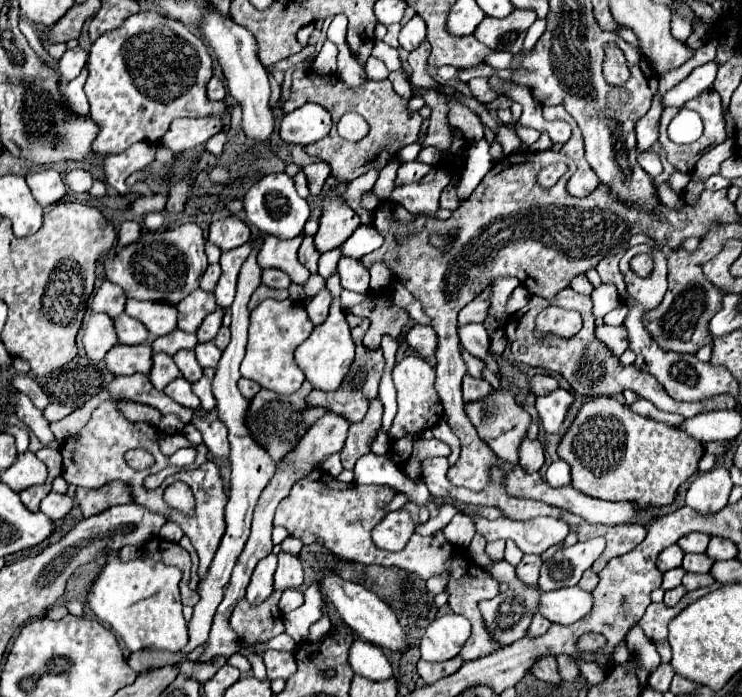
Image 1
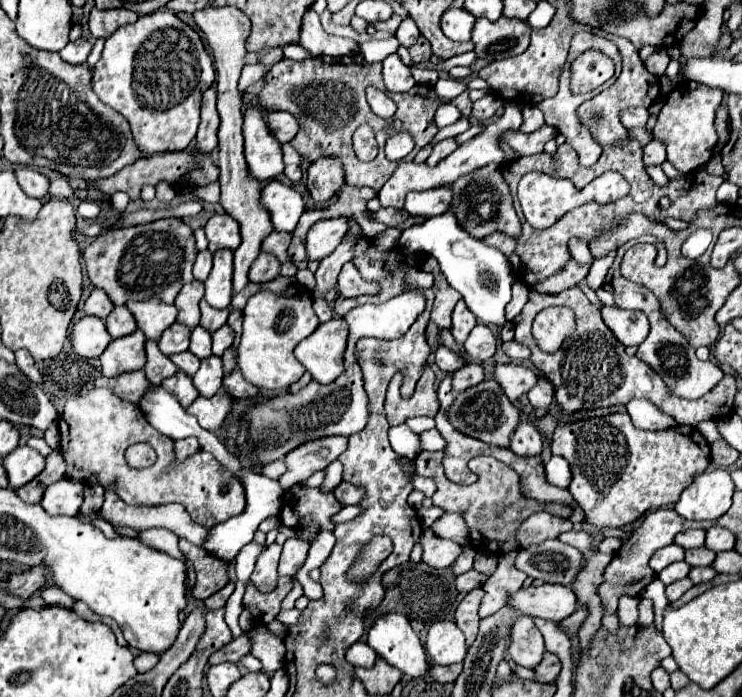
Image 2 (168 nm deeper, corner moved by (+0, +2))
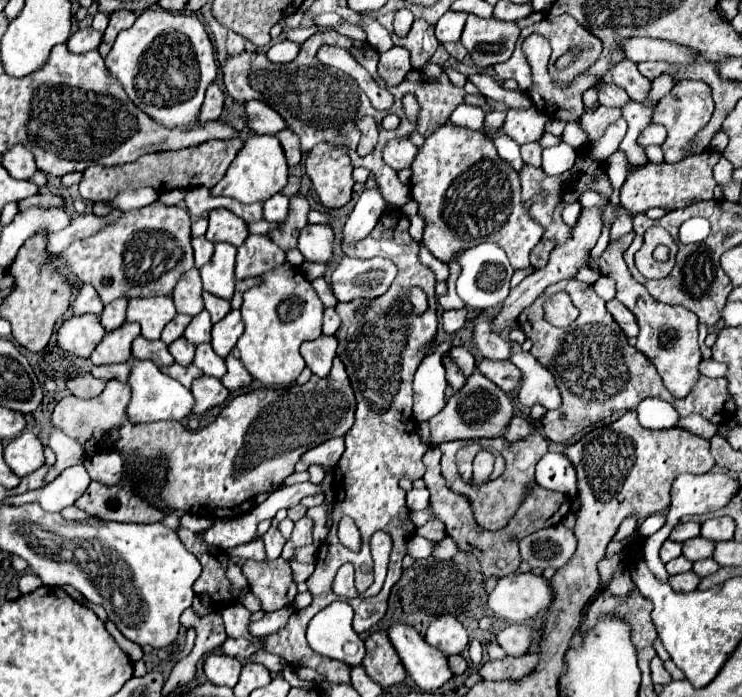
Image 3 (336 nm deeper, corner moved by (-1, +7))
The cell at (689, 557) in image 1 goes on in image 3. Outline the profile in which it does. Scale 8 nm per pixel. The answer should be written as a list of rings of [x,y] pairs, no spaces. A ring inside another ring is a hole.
[[[701,536],[683,542],[683,556],[687,560],[691,560],[691,562],[697,562],[697,560],[703,560],[703,558],[711,558],[713,550],[715,550],[715,544],[711,540],[701,538]]]

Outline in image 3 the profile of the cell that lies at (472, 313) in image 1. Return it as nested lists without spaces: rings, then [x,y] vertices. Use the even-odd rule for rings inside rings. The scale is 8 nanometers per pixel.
[[[461,308],[461,310],[445,310],[443,312],[443,330],[447,334],[453,334],[457,332],[467,320],[467,310]]]

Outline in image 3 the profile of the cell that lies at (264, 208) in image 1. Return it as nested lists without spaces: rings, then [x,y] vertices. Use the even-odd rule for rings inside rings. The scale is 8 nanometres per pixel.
[[[275,194],[263,204],[263,218],[267,222],[281,222],[287,216],[289,198],[285,194]]]

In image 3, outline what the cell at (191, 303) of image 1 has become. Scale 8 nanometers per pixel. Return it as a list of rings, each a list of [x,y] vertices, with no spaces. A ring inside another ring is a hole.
[[[191,268],[181,276],[177,286],[173,288],[173,302],[179,314],[195,316],[203,310],[203,298],[201,298],[201,276],[197,268]],[[201,308],[201,310],[199,310]]]

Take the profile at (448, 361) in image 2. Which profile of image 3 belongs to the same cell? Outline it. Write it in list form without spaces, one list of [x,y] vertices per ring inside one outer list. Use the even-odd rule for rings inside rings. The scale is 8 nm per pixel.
[[[453,346],[453,348],[451,348],[451,358],[453,358],[453,362],[461,368],[461,372],[465,374],[465,378],[469,378],[469,376],[475,372],[475,366],[473,366],[473,354],[471,354],[467,348]]]

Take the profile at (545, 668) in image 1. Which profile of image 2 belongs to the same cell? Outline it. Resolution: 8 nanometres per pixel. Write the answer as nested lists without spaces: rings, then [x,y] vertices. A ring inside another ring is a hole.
[[[518,617],[514,627],[512,627],[512,643],[508,645],[508,653],[510,657],[528,669],[534,669],[544,653],[544,637],[542,633],[536,629],[534,621],[530,617]]]

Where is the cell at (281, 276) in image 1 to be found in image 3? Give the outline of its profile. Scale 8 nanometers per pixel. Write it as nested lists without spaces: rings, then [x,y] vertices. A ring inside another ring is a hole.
[[[249,236],[237,248],[235,280],[261,276],[263,272],[285,262],[285,252],[271,242],[269,236]]]

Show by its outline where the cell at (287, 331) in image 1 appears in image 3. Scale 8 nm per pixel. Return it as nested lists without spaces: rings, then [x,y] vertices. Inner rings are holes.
[[[281,264],[261,274],[261,280],[259,286],[243,294],[241,314],[245,320],[245,332],[239,338],[237,348],[243,366],[255,380],[265,388],[281,388],[293,384],[305,368],[299,346],[321,336],[325,306],[313,290],[313,284],[293,266]]]

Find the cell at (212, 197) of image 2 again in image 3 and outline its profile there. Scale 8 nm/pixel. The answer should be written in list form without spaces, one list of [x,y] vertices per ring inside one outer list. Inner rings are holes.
[[[167,190],[167,192],[161,192],[161,196],[159,196],[159,200],[163,202],[163,204],[169,204],[169,206],[173,206],[173,204],[181,204],[183,202],[183,196],[185,196],[185,190]]]

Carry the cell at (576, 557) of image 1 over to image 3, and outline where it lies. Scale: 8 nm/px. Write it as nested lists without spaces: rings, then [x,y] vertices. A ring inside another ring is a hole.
[[[563,524],[541,528],[523,540],[519,540],[521,558],[529,562],[531,568],[561,568],[575,552],[577,538],[573,530]]]

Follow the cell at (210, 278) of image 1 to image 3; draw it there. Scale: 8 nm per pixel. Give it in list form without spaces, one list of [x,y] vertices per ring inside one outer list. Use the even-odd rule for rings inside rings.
[[[205,236],[193,238],[191,244],[193,244],[193,250],[195,250],[195,266],[201,268],[203,264],[207,264],[211,260],[211,256],[213,256],[213,244]]]

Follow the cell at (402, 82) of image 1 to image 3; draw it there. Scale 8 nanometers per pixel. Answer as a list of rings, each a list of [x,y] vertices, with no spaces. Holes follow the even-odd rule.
[[[393,46],[387,52],[381,52],[379,60],[379,76],[385,80],[387,86],[397,86],[411,70],[409,64],[409,50],[401,46]]]

